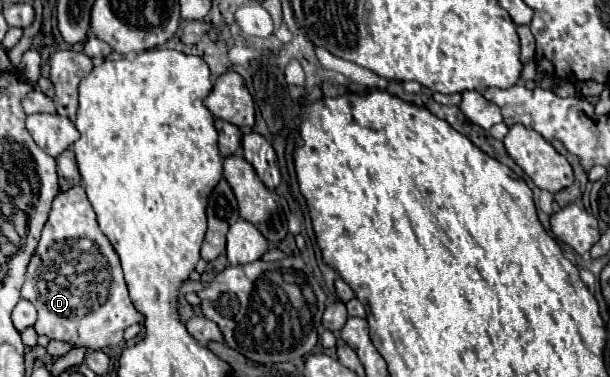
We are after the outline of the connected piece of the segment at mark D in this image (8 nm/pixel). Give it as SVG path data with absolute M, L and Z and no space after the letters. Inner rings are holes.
M81 186L59 192L53 200L39 248L27 266L21 296L39 312L35 322L37 334L93 350L119 344L123 340L123 332L131 324L143 322L143 314L129 298L119 256L99 230L95 212Z

